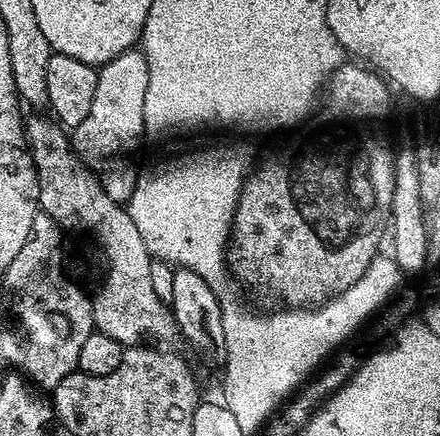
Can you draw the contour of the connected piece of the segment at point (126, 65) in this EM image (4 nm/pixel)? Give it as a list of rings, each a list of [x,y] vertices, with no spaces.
[[[131,48],[114,56],[114,60],[97,69],[96,75],[98,88],[94,88],[90,113],[86,120],[82,120],[82,124],[78,124],[71,131],[70,137],[76,154],[100,179],[106,196],[124,204],[136,187],[136,153],[139,152],[140,142],[142,146],[142,139],[145,137],[144,105],[150,74],[143,49]]]

